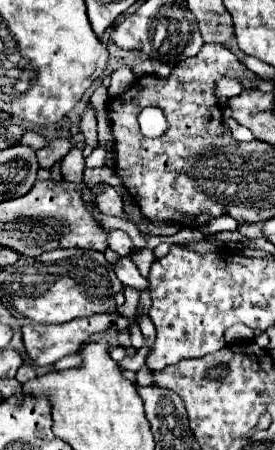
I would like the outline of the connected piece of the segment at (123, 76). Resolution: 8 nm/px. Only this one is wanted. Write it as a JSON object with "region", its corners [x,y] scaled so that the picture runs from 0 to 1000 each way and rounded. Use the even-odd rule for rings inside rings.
{"region":[[[444,147],[400,169],[400,178],[407,182],[400,182],[393,209],[400,209],[400,218],[415,218],[415,213],[436,213],[444,204],[458,204],[480,191],[480,182],[495,178],[495,169],[480,164],[480,156],[465,147]]]}

